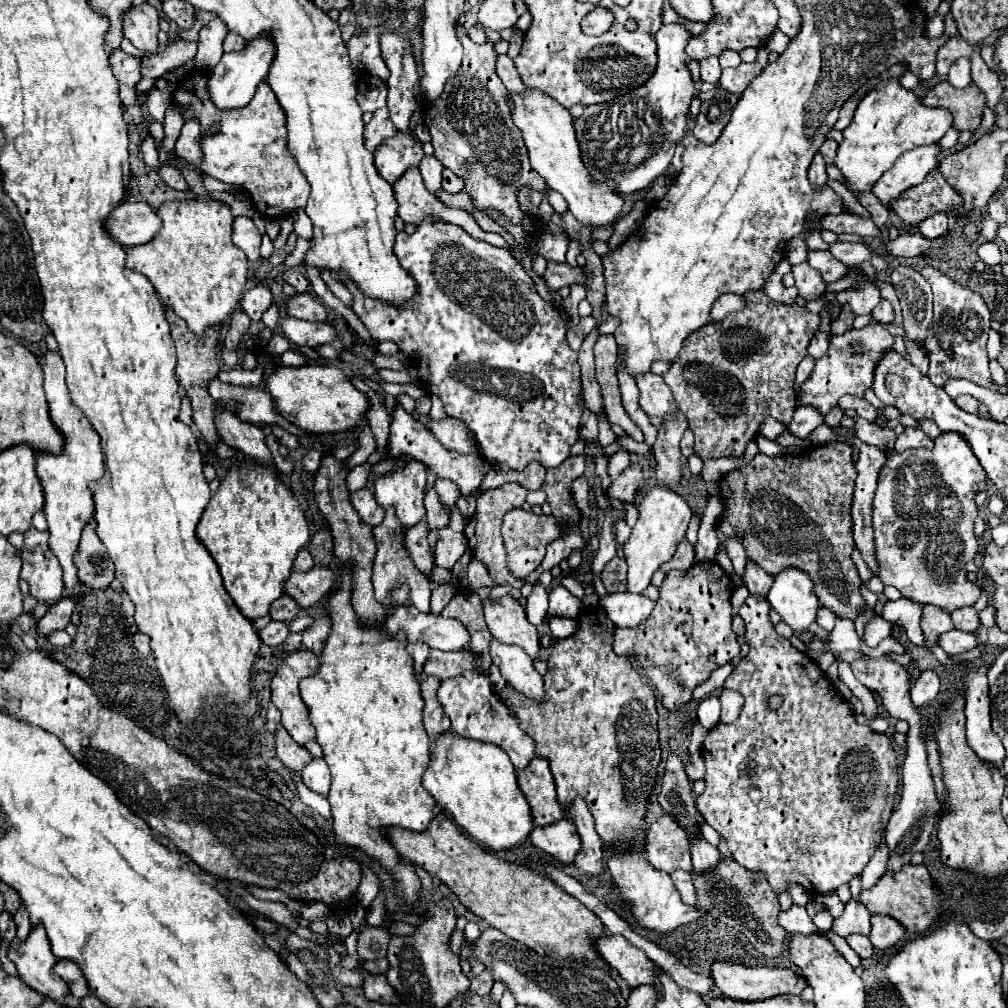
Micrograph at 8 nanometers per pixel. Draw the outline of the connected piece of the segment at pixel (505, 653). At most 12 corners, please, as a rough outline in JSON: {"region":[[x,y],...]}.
{"region":[[492,640],[490,656],[516,692],[544,700],[544,680],[520,646]]}

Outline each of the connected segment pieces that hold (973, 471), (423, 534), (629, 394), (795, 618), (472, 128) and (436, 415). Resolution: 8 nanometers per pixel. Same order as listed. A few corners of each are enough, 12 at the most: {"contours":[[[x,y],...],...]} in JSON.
{"contours":[[[960,434],[888,452],[874,494],[878,578],[954,612],[982,590]],[[426,518],[404,530],[404,548],[414,566],[430,574]],[[618,364],[622,404],[628,416],[644,432],[652,446],[656,428],[638,406],[638,386]],[[788,568],[768,602],[798,634],[820,608],[810,576]],[[462,26],[464,66],[422,102],[434,156],[534,236],[532,170],[492,42]],[[431,395],[429,413],[434,420],[442,420],[447,414],[441,399]]]}

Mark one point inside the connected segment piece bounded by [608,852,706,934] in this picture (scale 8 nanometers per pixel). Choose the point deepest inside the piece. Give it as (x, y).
(650, 895)

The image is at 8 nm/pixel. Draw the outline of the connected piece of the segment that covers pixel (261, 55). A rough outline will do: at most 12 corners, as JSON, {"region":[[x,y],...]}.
{"region":[[266,36],[224,54],[208,74],[218,110],[244,108],[266,78]]}

